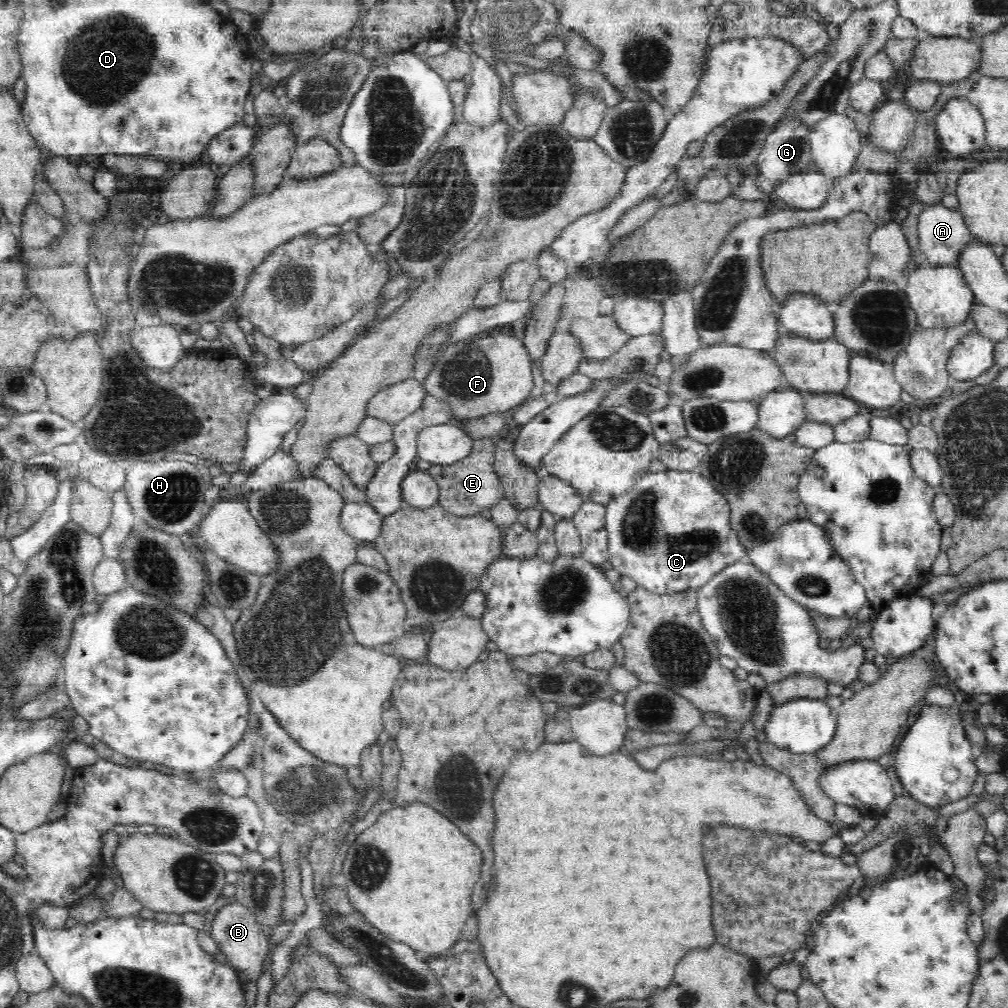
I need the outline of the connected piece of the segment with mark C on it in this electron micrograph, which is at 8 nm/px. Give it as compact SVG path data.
M692 471L648 472L628 492L606 504L610 562L620 575L629 576L648 592L659 595L697 590L728 564L746 559L746 550L730 526L730 506L708 480Z

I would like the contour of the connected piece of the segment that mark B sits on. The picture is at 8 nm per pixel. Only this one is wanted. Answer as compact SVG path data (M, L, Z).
M232 900L216 913L211 924L210 934L218 944L218 950L223 954L226 964L241 970L247 976L248 982L256 981L259 978L269 950L268 937L260 928L260 924L252 911L242 906L238 901Z

